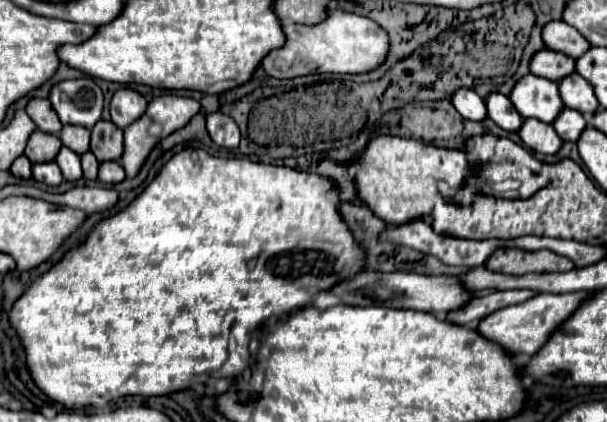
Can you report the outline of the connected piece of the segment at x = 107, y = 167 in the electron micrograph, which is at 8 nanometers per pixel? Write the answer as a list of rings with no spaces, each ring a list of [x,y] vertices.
[[[109,161],[109,163],[101,163],[99,167],[99,181],[107,183],[107,185],[115,185],[115,183],[121,183],[125,181],[125,169],[121,163],[117,161]]]

